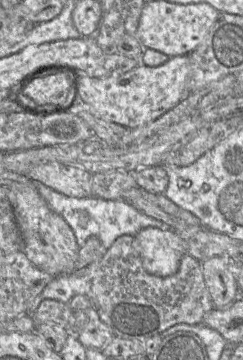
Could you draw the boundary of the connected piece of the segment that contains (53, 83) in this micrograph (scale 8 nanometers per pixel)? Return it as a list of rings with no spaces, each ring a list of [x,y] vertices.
[[[57,73],[53,75],[44,76],[23,85],[20,91],[20,98],[23,96],[29,97],[38,106],[31,107],[47,107],[51,108],[54,105],[62,105],[71,103],[73,101],[73,93],[71,91],[71,80],[64,73]]]

